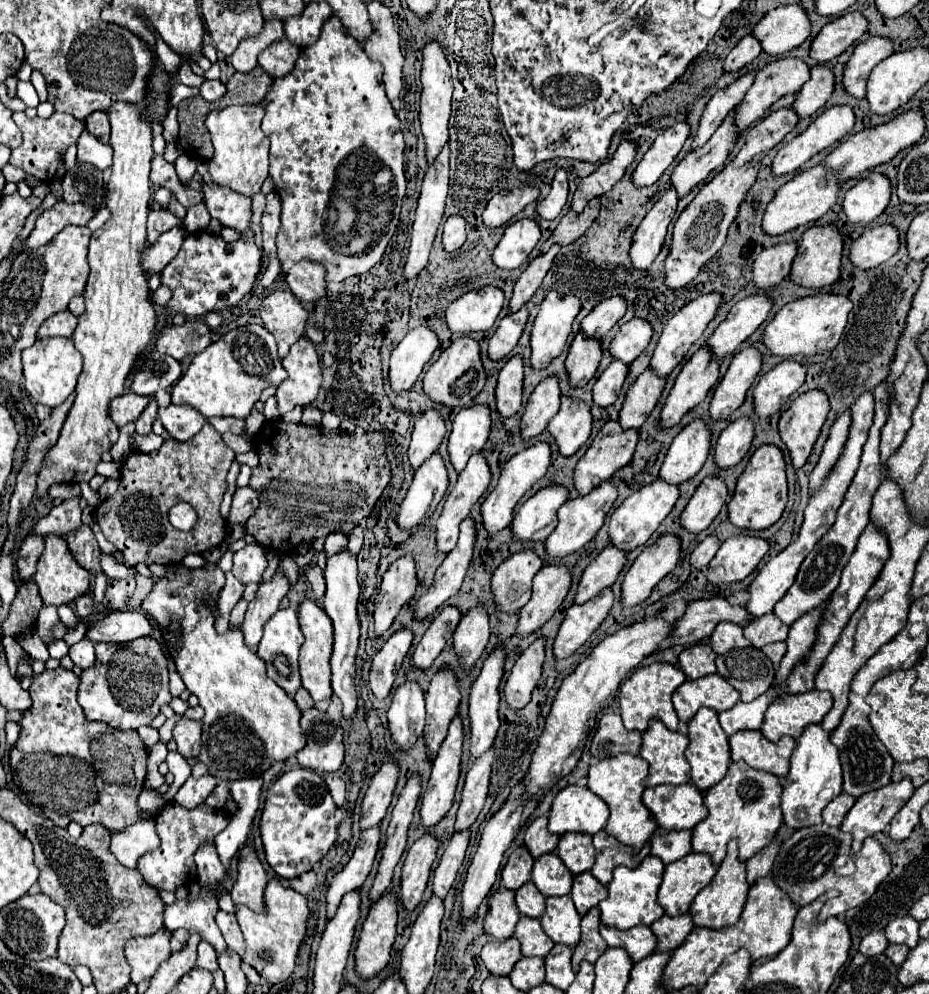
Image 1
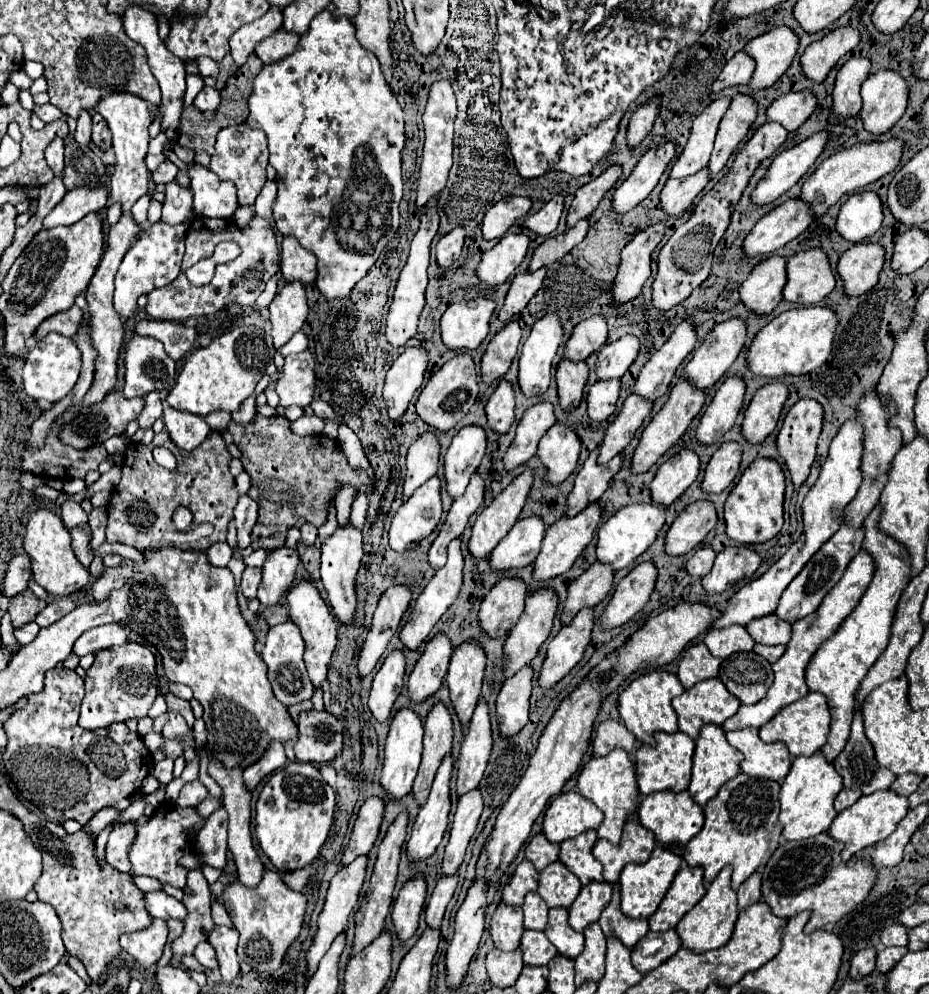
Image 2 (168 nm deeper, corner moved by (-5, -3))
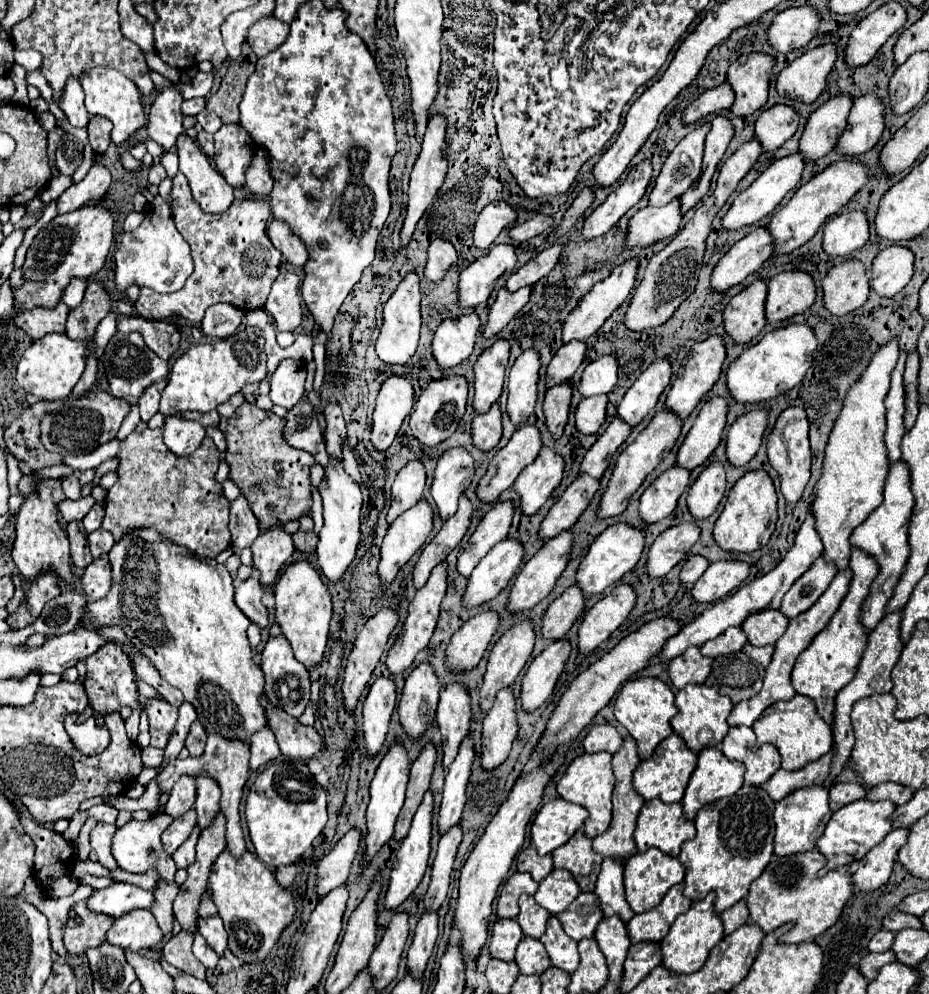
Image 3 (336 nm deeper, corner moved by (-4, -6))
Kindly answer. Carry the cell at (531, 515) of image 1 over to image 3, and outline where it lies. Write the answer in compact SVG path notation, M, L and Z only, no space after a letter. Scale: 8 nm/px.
M503 540L495 544L475 566L467 578L467 590L463 594L465 608L477 608L495 598L515 576L523 558L523 546L517 540Z

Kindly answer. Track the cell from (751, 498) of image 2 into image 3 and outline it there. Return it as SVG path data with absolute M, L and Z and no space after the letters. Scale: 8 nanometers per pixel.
M765 470L747 472L731 488L727 502L723 506L723 512L715 522L713 538L721 550L749 554L769 542L775 530L775 522L777 522L777 494L769 474Z

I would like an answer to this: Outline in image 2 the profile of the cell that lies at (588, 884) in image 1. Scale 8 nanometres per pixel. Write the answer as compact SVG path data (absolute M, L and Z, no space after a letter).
M592 881L586 887L582 887L580 895L576 897L576 901L570 907L570 925L576 931L584 931L586 925L590 925L592 921L598 921L600 913L604 911L604 907L608 905L608 901L612 899L612 885L602 881Z

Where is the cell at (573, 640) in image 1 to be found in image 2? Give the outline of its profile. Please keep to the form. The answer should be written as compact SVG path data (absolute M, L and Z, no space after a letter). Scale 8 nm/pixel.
M582 609L570 625L564 625L560 633L550 641L548 653L540 671L540 687L550 689L562 677L570 673L570 669L582 659L586 647L592 641L594 627L594 609Z

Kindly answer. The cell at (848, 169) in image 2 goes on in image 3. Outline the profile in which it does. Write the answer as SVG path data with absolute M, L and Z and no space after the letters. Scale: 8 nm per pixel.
M839 160L833 162L831 166L827 166L823 172L819 172L817 176L813 176L807 184L803 184L793 198L779 210L773 214L771 222L767 224L769 234L773 236L773 256L783 256L783 254L791 254L793 250L801 248L805 242L809 242L815 232L821 228L821 224L833 216L839 208L843 208L853 194L863 188L867 184L869 176L869 168L859 164L859 162L847 162L847 160Z

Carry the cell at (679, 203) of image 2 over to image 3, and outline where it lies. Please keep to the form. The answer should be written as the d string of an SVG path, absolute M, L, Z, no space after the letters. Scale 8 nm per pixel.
M679 200L661 206L661 208L641 208L637 210L627 224L625 234L625 248L645 248L659 240L665 240L673 234L677 234L681 224L681 212L679 212Z

